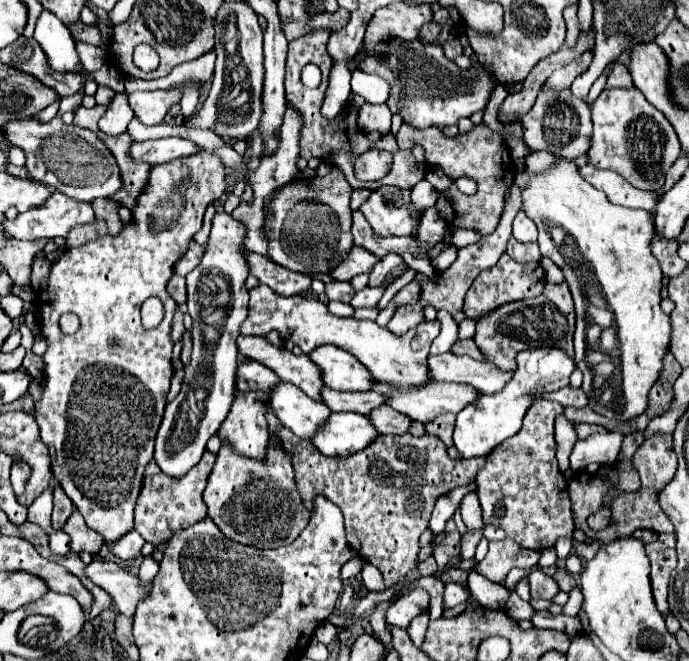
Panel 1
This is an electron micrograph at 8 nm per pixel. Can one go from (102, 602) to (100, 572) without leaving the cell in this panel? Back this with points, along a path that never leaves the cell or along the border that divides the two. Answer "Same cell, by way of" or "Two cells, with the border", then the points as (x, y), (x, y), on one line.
Two cells, with the border (85, 579), (91, 580), (95, 585), (98, 585), (101, 589), (107, 591), (107, 593), (109, 593), (109, 595), (112, 597), (114, 604)

